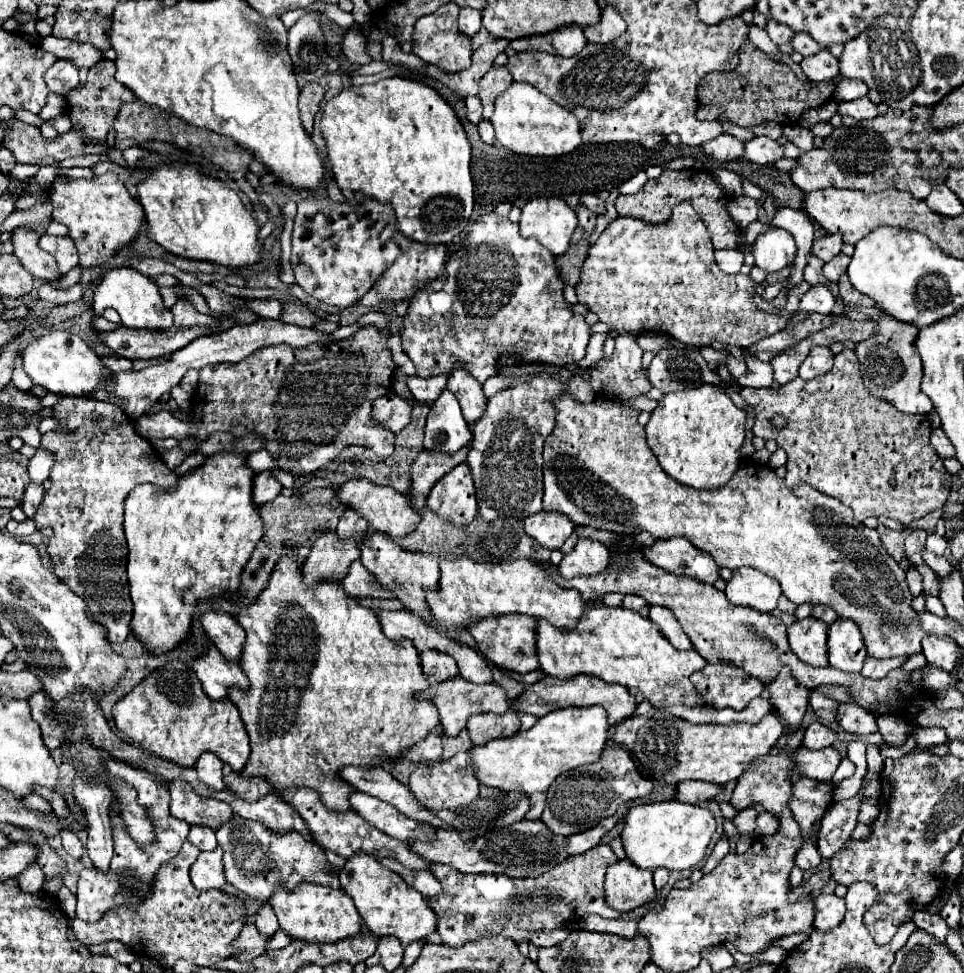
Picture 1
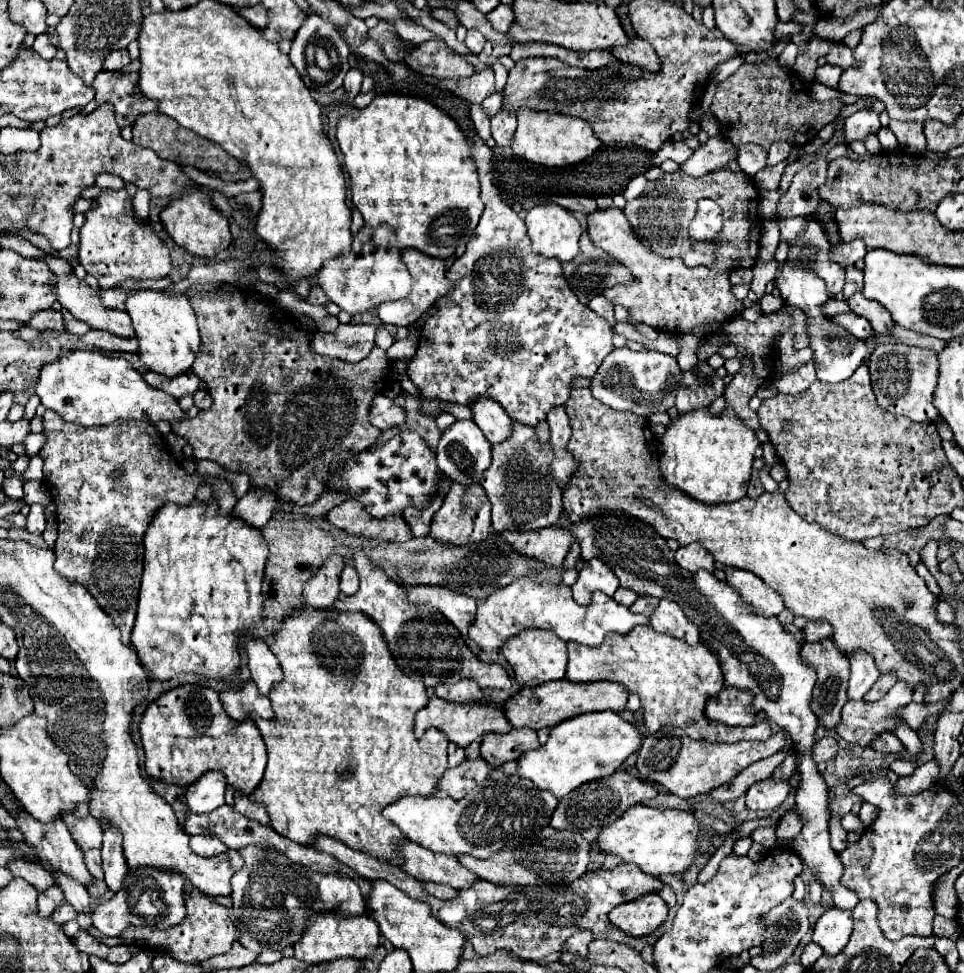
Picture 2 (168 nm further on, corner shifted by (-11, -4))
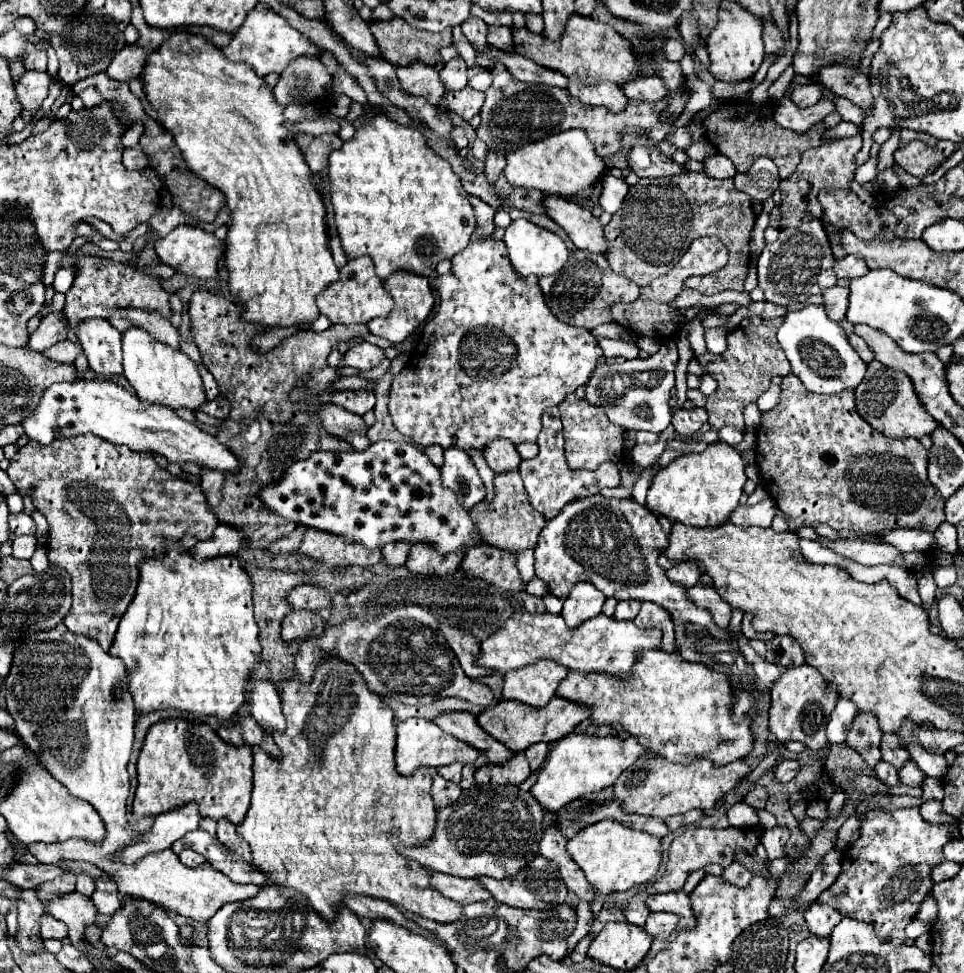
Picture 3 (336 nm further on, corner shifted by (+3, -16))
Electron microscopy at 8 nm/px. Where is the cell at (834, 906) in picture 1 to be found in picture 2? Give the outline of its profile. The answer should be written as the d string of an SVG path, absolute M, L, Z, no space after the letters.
M830 908L814 924L812 942L820 944L826 954L838 954L852 934L852 910Z

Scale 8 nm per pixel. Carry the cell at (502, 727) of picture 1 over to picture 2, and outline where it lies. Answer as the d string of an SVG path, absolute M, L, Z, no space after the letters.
M512 728L508 734L494 734L488 732L482 738L482 756L492 764L492 768L498 768L500 764L514 760L520 756L520 752L538 748L540 742L536 738L536 732L532 728Z

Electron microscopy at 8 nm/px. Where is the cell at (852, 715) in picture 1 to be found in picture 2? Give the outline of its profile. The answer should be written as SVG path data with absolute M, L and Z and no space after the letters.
M884 732L884 734L880 734L876 740L870 742L870 746L872 746L874 750L884 752L884 754L890 754L890 752L900 754L900 752L904 750L904 746L900 744L900 740L898 740L892 732Z

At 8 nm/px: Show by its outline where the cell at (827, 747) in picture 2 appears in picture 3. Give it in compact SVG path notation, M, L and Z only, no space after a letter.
M782 760L778 766L776 766L776 770L774 770L774 778L776 778L776 782L790 782L794 776L796 776L796 772L798 772L798 762L796 760Z

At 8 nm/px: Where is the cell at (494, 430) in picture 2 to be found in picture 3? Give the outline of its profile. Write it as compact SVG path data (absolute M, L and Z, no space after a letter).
M494 440L494 444L490 448L486 448L484 458L486 458L488 466L498 474L518 470L520 462L522 462L514 444L510 444L508 440Z

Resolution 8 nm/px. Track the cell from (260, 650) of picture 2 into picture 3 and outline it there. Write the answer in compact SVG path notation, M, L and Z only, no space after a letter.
M268 680L254 684L254 690L250 692L250 714L258 724L262 724L268 734L286 730L286 720L282 714L278 692L274 684L268 684Z

